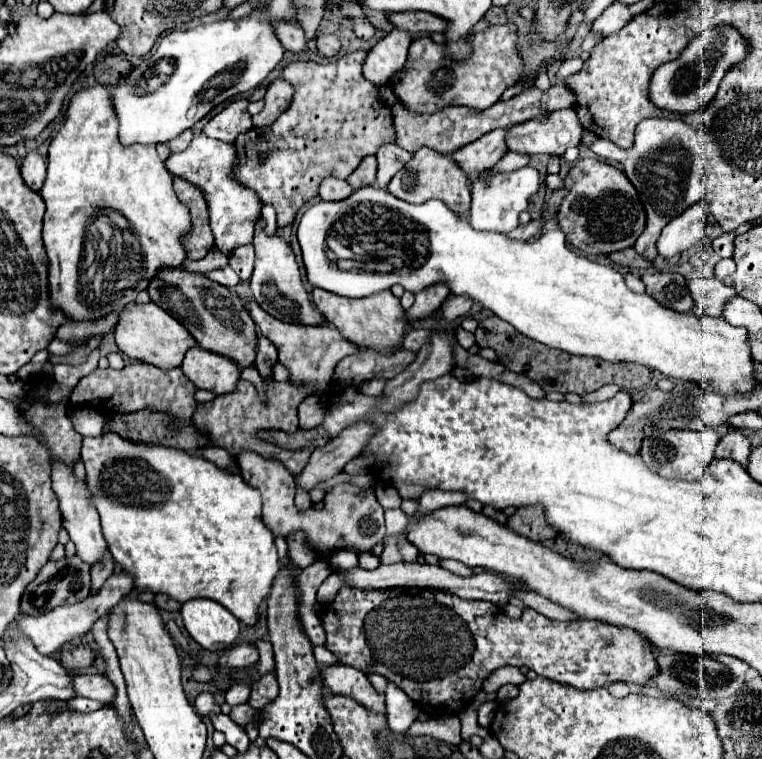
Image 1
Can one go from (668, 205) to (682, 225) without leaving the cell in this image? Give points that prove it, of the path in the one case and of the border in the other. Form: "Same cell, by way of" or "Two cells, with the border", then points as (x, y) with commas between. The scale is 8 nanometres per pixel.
Two cells, with the border (658, 254), (656, 243), (663, 228), (673, 218), (683, 214), (687, 208), (704, 199)

